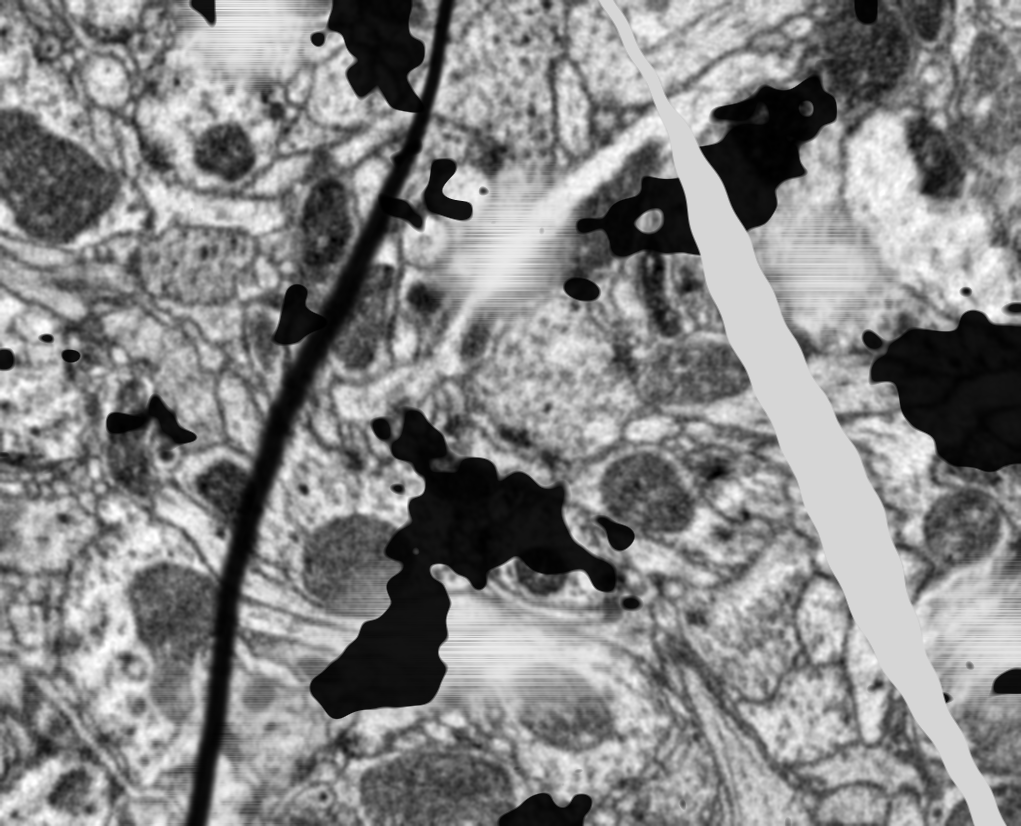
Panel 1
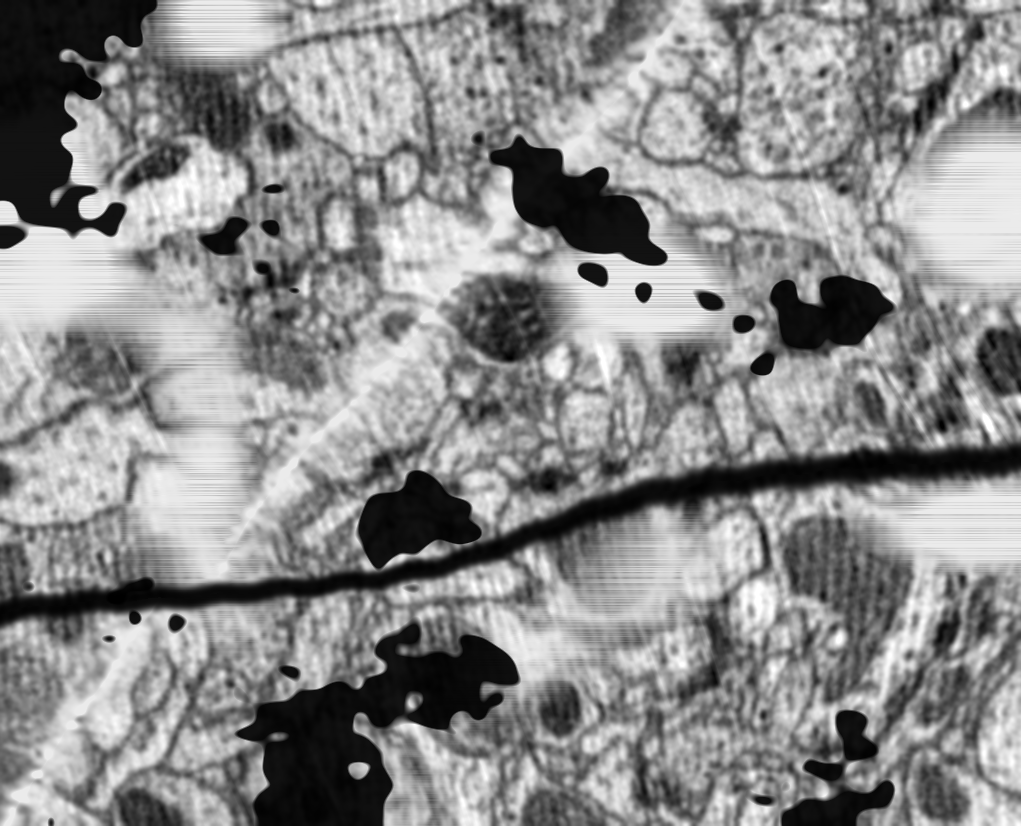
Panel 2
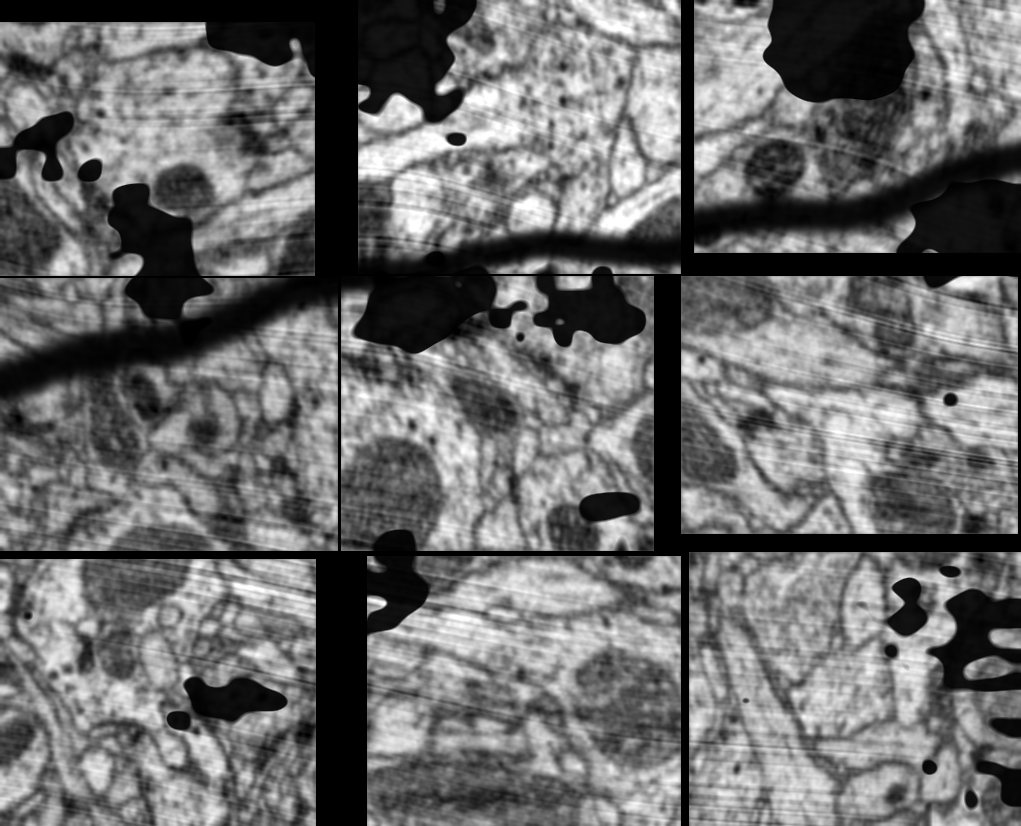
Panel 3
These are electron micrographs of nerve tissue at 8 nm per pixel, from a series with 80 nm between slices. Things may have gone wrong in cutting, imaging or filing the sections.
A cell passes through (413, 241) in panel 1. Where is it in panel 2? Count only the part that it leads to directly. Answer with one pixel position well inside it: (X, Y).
(537, 243)

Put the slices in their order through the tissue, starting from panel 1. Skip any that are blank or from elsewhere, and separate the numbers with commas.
1, 3, 2

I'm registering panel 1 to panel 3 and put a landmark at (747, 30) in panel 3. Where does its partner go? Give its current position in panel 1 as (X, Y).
(706, 1)

